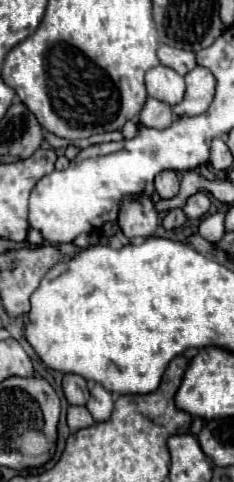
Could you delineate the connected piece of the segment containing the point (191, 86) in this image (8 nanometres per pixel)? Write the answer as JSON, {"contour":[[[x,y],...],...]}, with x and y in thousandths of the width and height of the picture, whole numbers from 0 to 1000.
{"contour":[[[842,135],[825,147],[808,147],[791,156],[791,172],[799,172],[799,189],[774,214],[739,218],[739,234],[756,243],[782,239],[859,239],[868,230],[885,230],[885,222],[910,210],[919,197],[919,160],[893,143]]]}

